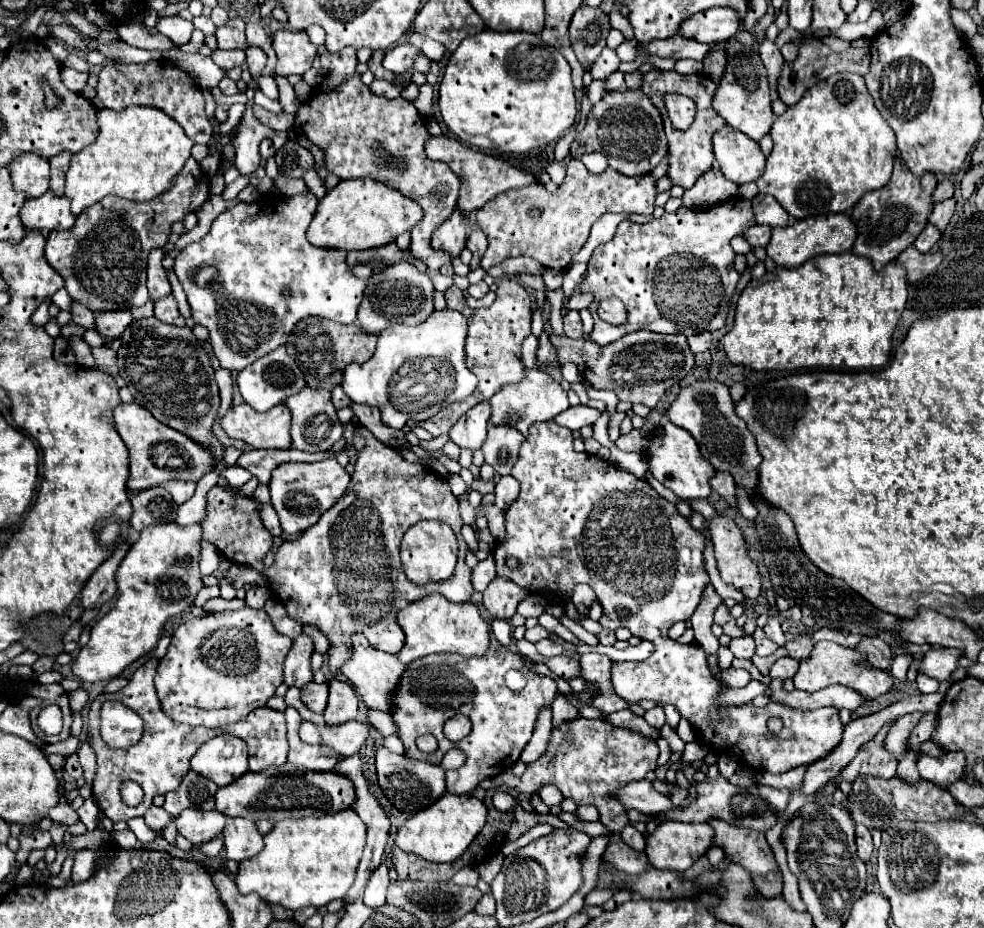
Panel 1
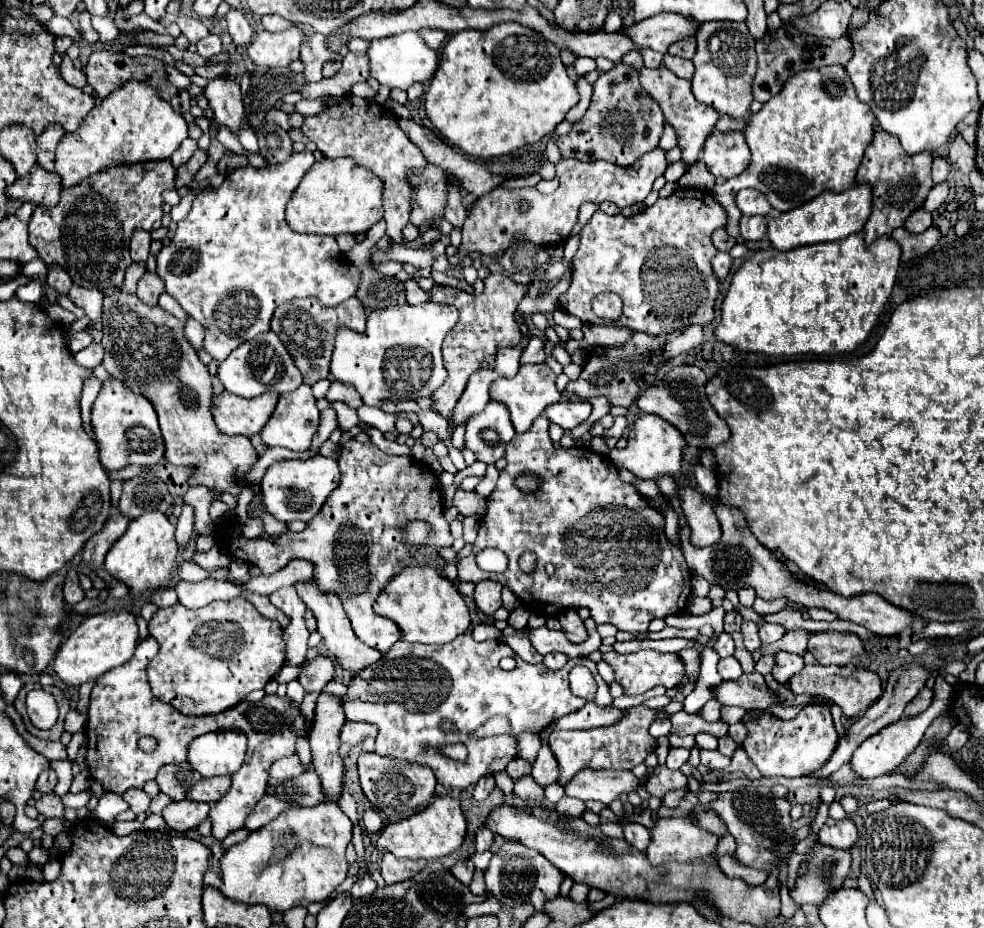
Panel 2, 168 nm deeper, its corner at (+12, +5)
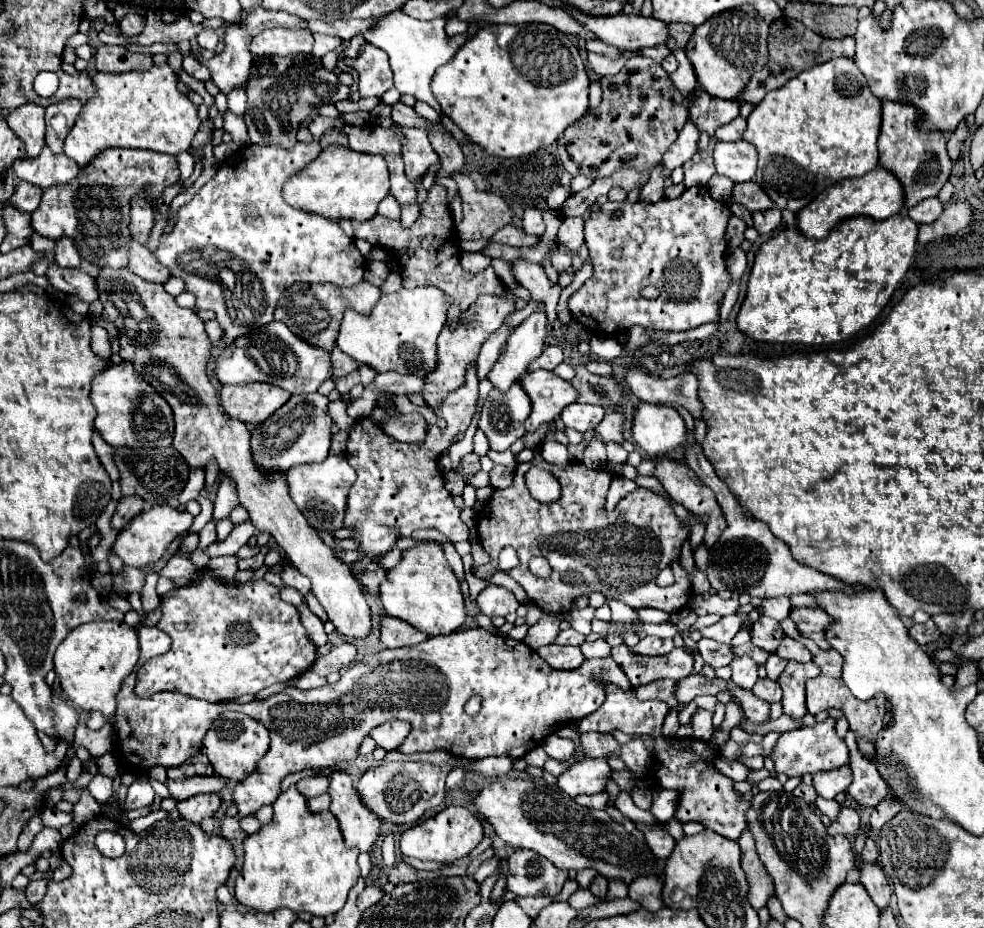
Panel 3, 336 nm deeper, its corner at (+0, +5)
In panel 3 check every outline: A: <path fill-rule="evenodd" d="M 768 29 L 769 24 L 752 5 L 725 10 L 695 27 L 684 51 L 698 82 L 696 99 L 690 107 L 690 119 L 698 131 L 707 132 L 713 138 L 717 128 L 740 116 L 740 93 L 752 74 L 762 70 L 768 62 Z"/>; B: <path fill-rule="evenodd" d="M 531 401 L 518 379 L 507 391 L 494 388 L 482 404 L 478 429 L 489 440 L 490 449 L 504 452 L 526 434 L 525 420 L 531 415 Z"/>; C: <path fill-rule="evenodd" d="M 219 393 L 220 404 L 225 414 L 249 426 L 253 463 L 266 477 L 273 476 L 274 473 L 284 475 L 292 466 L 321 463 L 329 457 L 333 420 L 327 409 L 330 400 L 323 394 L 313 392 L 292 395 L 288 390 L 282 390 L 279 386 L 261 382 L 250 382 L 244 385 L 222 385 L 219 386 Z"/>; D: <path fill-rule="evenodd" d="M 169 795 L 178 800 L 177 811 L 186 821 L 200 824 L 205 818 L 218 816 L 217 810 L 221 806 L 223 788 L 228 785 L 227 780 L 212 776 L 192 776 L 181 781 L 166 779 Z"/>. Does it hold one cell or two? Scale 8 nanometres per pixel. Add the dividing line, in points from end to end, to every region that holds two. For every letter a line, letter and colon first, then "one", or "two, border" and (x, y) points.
A: two, border (698, 88), (701, 88), (711, 96), (722, 97), (725, 100), (738, 100)
B: one
C: two, border (291, 394), (288, 400), (270, 416), (258, 424), (249, 426)
D: two, border (222, 796), (214, 792), (197, 793), (178, 801)

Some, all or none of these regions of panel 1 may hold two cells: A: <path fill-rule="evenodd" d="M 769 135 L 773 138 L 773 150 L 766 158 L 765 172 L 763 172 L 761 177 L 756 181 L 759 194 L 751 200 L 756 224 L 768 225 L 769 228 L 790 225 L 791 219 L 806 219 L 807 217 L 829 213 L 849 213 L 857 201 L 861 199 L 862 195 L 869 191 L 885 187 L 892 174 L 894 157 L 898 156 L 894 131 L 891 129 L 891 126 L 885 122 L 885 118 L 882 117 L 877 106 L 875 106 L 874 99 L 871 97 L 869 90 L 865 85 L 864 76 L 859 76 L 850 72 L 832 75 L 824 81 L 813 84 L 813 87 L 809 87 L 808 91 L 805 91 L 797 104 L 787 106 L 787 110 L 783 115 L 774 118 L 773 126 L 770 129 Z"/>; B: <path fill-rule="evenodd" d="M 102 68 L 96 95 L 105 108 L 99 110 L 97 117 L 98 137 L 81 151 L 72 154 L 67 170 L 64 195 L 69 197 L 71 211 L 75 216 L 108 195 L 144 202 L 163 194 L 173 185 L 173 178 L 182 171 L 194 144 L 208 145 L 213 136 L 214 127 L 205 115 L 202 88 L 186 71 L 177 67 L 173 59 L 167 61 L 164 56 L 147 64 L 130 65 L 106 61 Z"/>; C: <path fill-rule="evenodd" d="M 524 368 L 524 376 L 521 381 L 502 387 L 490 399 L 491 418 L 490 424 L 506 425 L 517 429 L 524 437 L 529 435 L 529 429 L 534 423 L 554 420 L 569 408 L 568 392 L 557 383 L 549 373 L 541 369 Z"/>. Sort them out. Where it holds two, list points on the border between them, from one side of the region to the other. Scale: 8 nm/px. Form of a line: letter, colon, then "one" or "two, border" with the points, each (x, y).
A: two, border (759, 194), (770, 194), (791, 218)
B: two, border (105, 108), (121, 110), (129, 104), (156, 106), (166, 112), (194, 143)
C: one

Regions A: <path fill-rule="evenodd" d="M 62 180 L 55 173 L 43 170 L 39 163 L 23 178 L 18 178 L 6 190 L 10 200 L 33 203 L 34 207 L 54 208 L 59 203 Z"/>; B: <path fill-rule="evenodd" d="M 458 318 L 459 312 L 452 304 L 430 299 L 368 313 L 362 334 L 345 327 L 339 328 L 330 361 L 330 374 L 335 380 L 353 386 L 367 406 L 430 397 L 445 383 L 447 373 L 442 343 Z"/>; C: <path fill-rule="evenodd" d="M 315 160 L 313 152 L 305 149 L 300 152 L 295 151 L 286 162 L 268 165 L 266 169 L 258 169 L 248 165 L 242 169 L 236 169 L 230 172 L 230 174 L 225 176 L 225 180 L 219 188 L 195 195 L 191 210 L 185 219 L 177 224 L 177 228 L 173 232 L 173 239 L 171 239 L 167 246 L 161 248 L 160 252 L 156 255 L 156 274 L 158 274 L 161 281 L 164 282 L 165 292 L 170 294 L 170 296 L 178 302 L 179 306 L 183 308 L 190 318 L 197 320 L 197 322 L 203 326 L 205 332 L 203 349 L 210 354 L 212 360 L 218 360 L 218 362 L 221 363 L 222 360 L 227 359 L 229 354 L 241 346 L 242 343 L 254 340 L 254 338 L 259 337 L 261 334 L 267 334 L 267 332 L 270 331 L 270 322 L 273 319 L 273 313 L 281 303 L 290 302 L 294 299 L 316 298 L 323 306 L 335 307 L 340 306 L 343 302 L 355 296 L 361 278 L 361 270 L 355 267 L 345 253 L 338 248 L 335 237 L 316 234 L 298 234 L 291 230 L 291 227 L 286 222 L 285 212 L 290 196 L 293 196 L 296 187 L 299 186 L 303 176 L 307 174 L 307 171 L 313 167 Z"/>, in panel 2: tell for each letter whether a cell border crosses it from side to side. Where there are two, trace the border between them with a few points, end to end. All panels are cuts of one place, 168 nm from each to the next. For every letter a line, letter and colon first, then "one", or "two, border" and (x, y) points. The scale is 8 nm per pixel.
A: one
B: one
C: one

